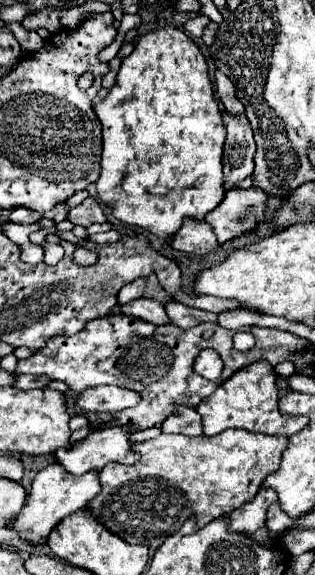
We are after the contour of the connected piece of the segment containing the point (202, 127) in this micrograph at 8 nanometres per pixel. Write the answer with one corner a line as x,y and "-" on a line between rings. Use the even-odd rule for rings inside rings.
166,25
166,27
155,28
154,31
149,31
146,35
139,37
132,55
128,55
122,61
122,67
116,77
116,85
110,89
108,97
94,107
94,111
102,123
102,139
104,139
102,173
100,173
100,179
96,181
96,193
98,193
100,201
104,201
108,207
112,207
112,213
116,219
120,219
122,223
128,223
128,225
138,225
138,227
150,229
150,233
154,233
158,237
170,237
182,225
182,217
204,219
204,215
208,211
212,211
220,203
220,199
224,199
226,191
222,187
222,183
224,183
222,149
224,149
224,141
226,141
226,125
222,121
222,111
214,97
208,63
206,63
202,51
198,49
198,45
186,35
184,29
180,29
176,25

